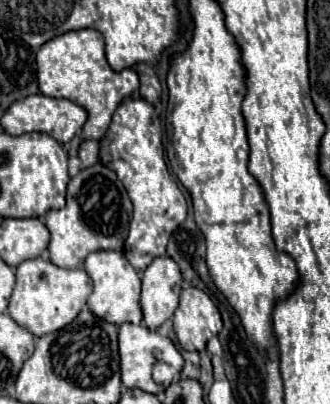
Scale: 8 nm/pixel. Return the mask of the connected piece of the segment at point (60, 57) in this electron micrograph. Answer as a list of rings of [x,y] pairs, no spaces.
[[[81,29],[63,33],[47,41],[37,51],[37,79],[39,91],[49,97],[63,97],[87,111],[87,121],[83,125],[83,139],[103,139],[111,117],[119,103],[131,97],[139,89],[139,77],[133,69],[123,69],[115,73],[105,59],[103,35],[95,29]]]

